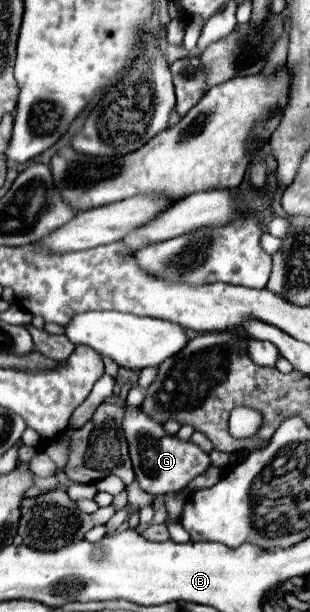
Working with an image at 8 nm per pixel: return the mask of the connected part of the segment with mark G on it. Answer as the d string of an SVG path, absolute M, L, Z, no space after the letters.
M126 407L122 429L128 441L130 459L134 465L140 487L150 495L166 495L184 489L196 475L210 467L210 457L198 445L180 441L176 435L168 435L164 425L142 411L142 407Z

